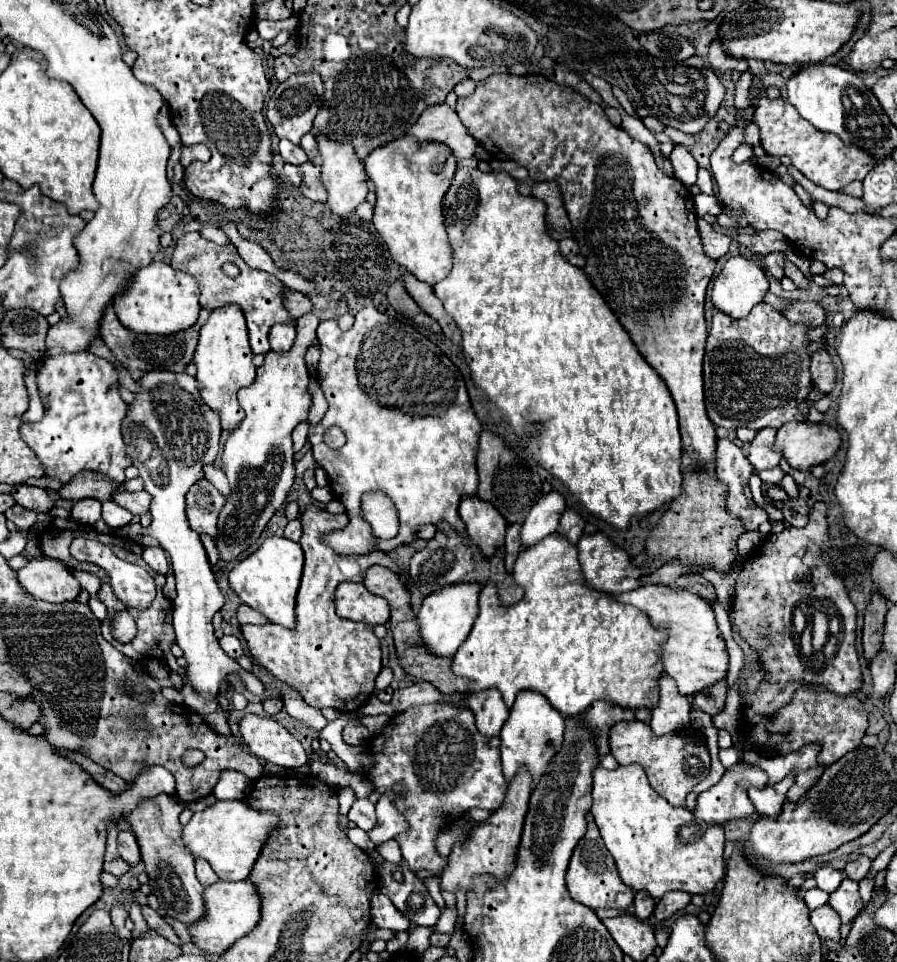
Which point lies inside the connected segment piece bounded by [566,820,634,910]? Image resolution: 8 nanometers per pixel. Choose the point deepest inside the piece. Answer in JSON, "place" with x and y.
{"place":[592,879]}

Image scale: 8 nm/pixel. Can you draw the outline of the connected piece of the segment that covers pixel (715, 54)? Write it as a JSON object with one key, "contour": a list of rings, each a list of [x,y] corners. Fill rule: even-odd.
{"contour":[[[712,42],[708,50],[708,64],[714,72],[744,72],[748,70],[748,62],[732,62],[732,58],[724,58],[724,52],[720,50],[720,42]]]}

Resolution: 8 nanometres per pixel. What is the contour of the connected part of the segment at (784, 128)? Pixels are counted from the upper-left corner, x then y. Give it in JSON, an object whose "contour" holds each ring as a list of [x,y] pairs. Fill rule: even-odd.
{"contour":[[[766,96],[758,102],[754,112],[754,122],[760,126],[762,134],[762,148],[770,156],[790,156],[792,166],[796,166],[808,180],[812,180],[816,186],[822,186],[826,190],[840,190],[852,180],[862,180],[872,168],[874,162],[860,150],[858,146],[848,146],[840,142],[834,134],[826,134],[816,130],[810,122],[804,122],[800,114],[796,114],[794,106],[788,106],[782,98],[768,100]]]}

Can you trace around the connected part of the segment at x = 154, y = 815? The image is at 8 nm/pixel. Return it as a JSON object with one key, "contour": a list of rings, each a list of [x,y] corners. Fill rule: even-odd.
{"contour":[[[158,794],[154,798],[140,800],[138,806],[124,816],[124,820],[130,824],[138,840],[142,862],[150,878],[148,884],[152,894],[158,898],[160,908],[164,908],[168,916],[188,924],[200,916],[200,910],[204,910],[204,902],[200,898],[200,894],[204,892],[204,886],[198,882],[194,874],[194,858],[184,850],[184,844],[180,842],[178,816],[182,810],[184,810],[184,804],[176,796]]]}

